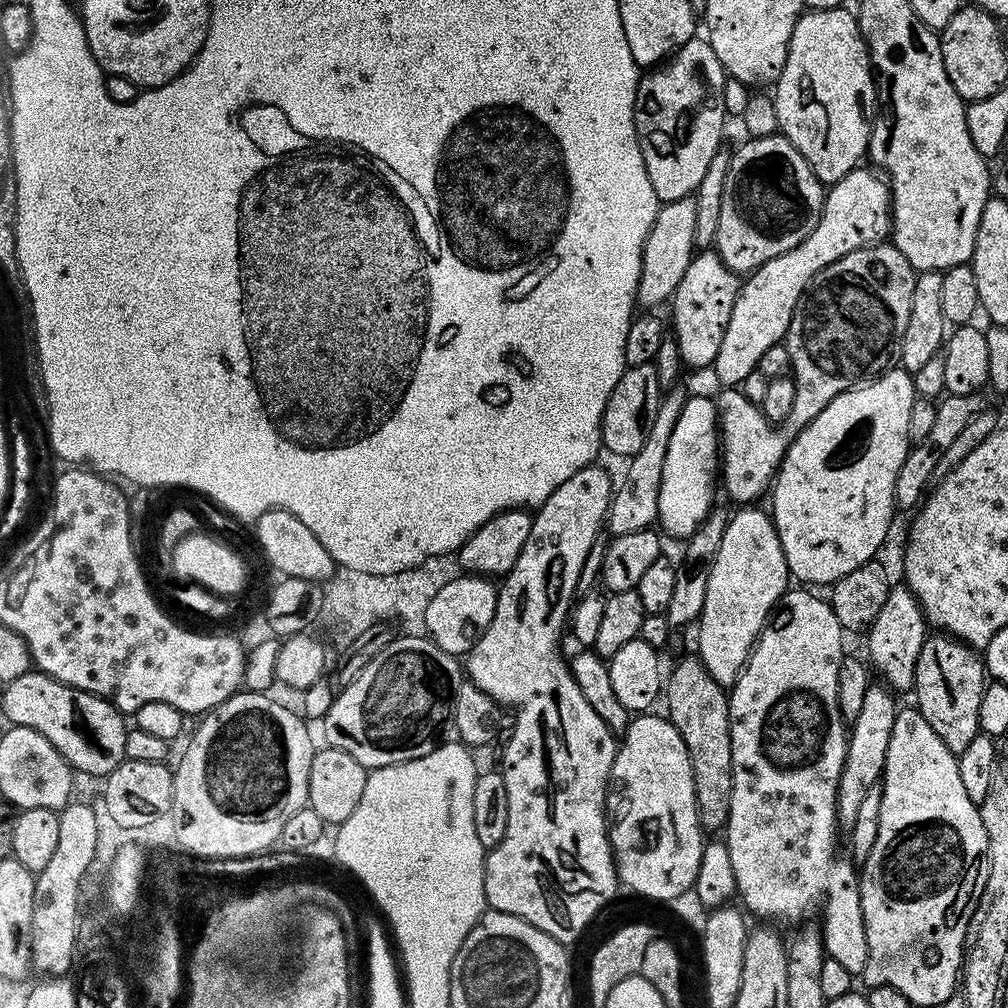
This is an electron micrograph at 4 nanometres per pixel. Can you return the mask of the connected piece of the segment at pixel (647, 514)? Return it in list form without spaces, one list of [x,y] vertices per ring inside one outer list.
[[[677,386],[661,399],[654,426],[650,426],[650,434],[646,442],[642,442],[642,450],[638,450],[627,461],[628,473],[621,484],[619,481],[606,517],[606,528],[612,536],[630,534],[643,528],[651,529],[657,523],[660,514],[658,490],[662,482],[662,462],[666,462],[666,446],[670,446],[670,434],[674,434],[674,426],[678,422],[680,411],[684,409],[686,392],[682,389],[683,387]]]

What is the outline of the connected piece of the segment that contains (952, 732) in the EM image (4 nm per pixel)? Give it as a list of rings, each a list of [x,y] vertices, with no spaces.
[[[932,634],[925,639],[922,650],[918,654],[914,704],[919,708],[922,718],[926,718],[926,722],[930,722],[934,734],[938,734],[938,738],[942,738],[942,742],[946,742],[946,750],[959,754],[966,750],[966,746],[970,746],[970,742],[974,742],[976,736],[981,735],[978,706],[982,706],[982,694],[985,687],[986,669],[977,649],[970,648],[961,640],[957,640],[955,636],[947,634]]]

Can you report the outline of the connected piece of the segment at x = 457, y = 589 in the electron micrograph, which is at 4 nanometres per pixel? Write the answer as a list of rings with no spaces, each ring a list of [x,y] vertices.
[[[463,574],[442,587],[426,609],[428,636],[446,654],[457,658],[467,657],[490,626],[496,609],[497,585],[491,579],[475,574]]]

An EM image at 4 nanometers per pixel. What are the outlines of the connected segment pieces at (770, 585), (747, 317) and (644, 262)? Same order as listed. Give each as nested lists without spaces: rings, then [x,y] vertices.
[[[744,506],[731,513],[722,546],[710,570],[706,602],[698,621],[700,660],[710,670],[710,678],[725,690],[731,689],[748,655],[756,647],[780,597],[789,587],[790,573],[776,526],[771,515],[760,506]]]
[[[856,167],[846,174],[846,178],[827,189],[824,213],[818,226],[814,226],[814,230],[807,233],[798,246],[786,250],[786,254],[778,254],[778,258],[770,258],[741,283],[714,365],[721,385],[743,385],[746,374],[757,371],[762,354],[787,337],[796,304],[823,268],[854,250],[889,239],[892,230],[892,194],[888,191],[887,183],[871,167],[864,167]]]
[[[692,196],[680,200],[661,203],[656,209],[652,229],[644,240],[644,253],[640,259],[640,281],[636,283],[636,304],[644,310],[656,310],[660,303],[671,301],[686,266],[690,266],[696,243],[694,226],[696,225],[696,201]]]

